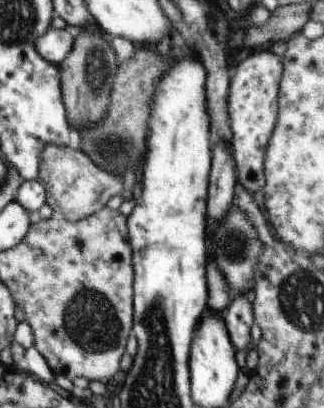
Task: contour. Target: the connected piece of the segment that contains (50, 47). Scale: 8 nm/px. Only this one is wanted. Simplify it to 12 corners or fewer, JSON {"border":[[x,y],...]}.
{"border":[[51,27],[35,39],[43,59],[59,65],[71,53],[74,33]]}

